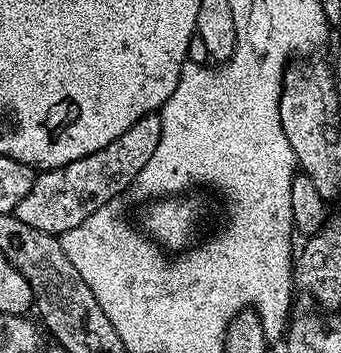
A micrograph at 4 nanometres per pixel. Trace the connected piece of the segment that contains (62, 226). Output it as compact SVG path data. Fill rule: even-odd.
M159 113L148 114L126 128L118 140L110 140L106 148L92 150L90 156L82 156L82 160L74 160L62 168L39 171L30 192L26 192L26 196L22 196L22 201L16 205L16 218L22 220L22 224L30 224L30 228L38 228L38 232L57 236L70 232L70 228L78 228L86 216L115 203L116 197L135 183L150 156L154 156L161 134Z

